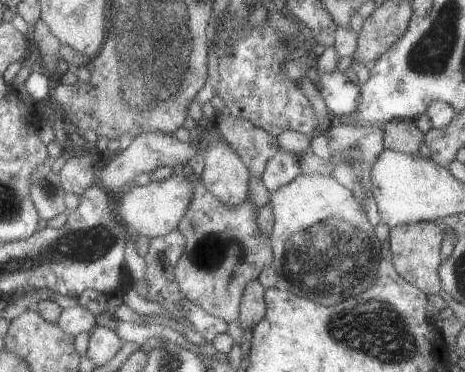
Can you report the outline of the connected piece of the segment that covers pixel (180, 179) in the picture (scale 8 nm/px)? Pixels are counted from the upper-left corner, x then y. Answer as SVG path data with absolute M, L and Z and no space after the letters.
M187 168L178 171L163 182L151 181L148 185L139 186L133 184L126 192L114 198L117 216L121 222L129 226L131 233L136 236L147 236L151 240L160 236L167 236L171 231L180 228L181 220L189 210L193 200L193 184L191 174Z

